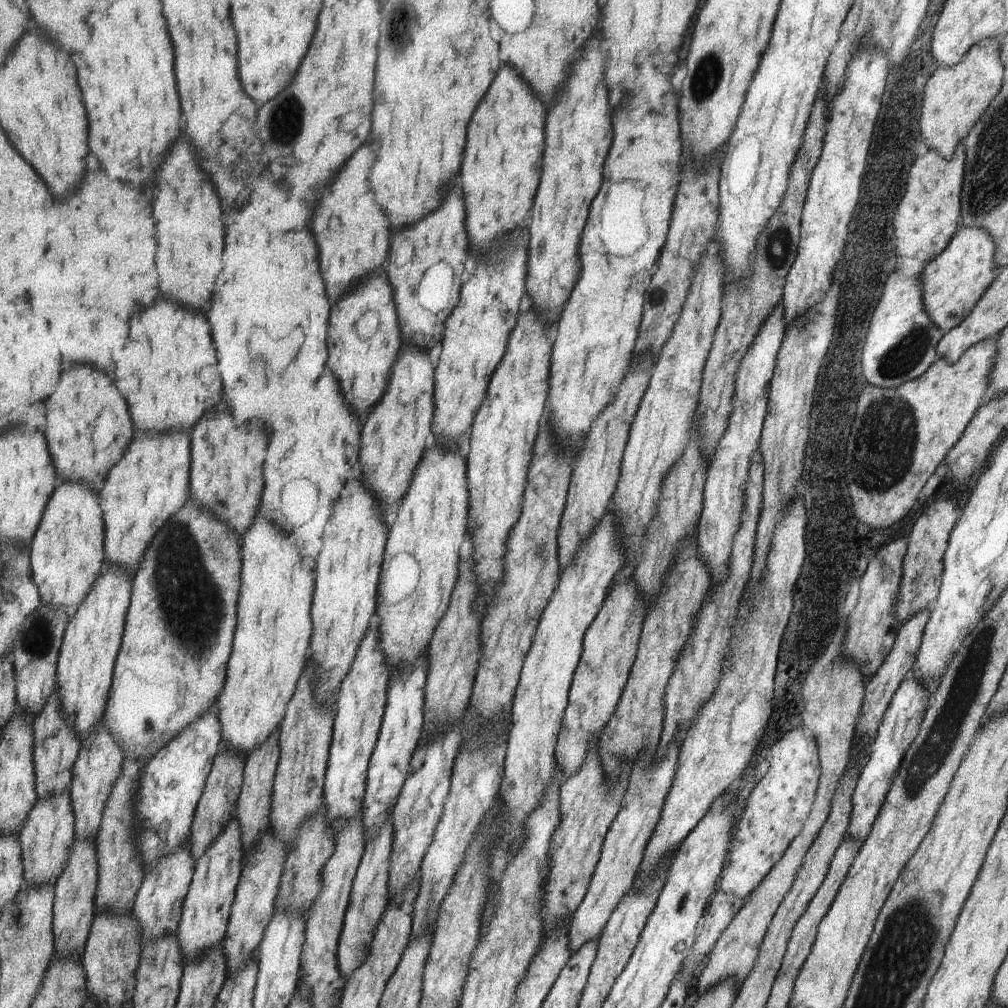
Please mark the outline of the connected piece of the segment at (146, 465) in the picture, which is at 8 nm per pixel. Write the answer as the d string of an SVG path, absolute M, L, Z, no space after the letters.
M191 430L181 432L163 432L163 434L147 434L145 438L137 438L129 444L127 456L123 458L121 466L107 476L105 490L101 494L101 506L107 528L105 528L105 554L111 567L125 570L133 578L137 576L141 562L149 550L149 542L161 530L161 526L175 516L191 498Z

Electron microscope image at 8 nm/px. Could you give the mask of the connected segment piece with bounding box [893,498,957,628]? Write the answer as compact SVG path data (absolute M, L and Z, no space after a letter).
M953 498L933 500L925 508L925 512L913 522L906 537L907 548L902 560L901 580L899 580L897 600L893 606L893 616L897 620L897 628L901 628L901 624L907 622L913 614L917 614L921 610L930 612L934 606L940 587L943 555L955 522L957 522L957 504Z

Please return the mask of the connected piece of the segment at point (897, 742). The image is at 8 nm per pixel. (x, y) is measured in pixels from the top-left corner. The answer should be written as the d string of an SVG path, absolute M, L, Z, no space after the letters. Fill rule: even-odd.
M910 674L903 679L903 682L899 684L899 688L893 692L889 706L883 713L883 720L877 727L876 735L870 744L868 756L865 758L857 782L855 782L855 788L853 788L853 794L851 794L849 824L847 824L843 841L859 842L859 846L861 846L863 840L867 838L871 824L873 824L877 816L877 811L893 782L901 758L903 758L905 751L917 736L925 704L929 699L930 692L927 692L917 680L911 680Z

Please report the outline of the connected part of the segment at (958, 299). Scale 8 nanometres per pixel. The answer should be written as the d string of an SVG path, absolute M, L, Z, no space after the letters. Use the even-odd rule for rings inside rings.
M957 228L949 239L945 250L924 264L919 277L921 304L927 318L944 332L957 326L994 279L997 269L993 268L993 240L985 230L979 228Z

